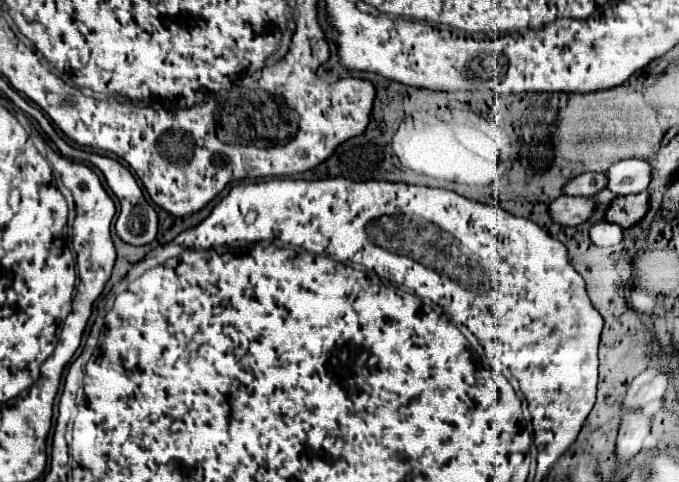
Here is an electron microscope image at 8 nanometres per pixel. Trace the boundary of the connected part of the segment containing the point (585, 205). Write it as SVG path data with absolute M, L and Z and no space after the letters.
M562 196L550 204L550 216L564 226L580 226L594 216L596 198Z

